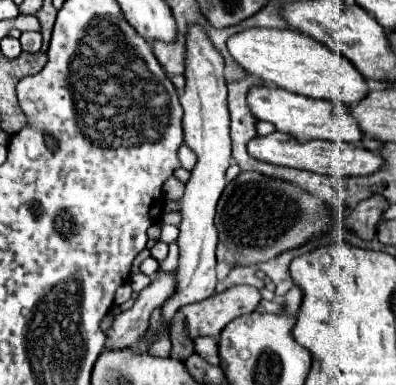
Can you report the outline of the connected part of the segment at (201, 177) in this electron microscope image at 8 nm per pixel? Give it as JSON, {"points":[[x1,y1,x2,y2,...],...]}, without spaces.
{"points":[[191,24,187,26,187,34,185,34,185,88,183,94,179,96,181,106,185,110,183,116,183,132,185,132,185,144,197,154,197,164,191,170,191,178,185,184,185,194,179,200,179,208,183,214,181,226,179,226,179,266,177,266,177,290,173,294,173,298,167,302,167,306,163,306,163,316,165,322,171,322,173,314,185,306,185,304,193,304,199,300,209,298,211,294,215,294,215,284,217,284,217,276,215,276,215,248,217,248,217,230,213,224,215,218,215,206,217,200,225,188,225,170,229,168,229,160,231,160,231,138,229,138,229,110,227,110,227,86,223,80,223,56,219,54,219,50,215,50,215,46,211,46,211,40,207,38,205,30,199,24]]}

